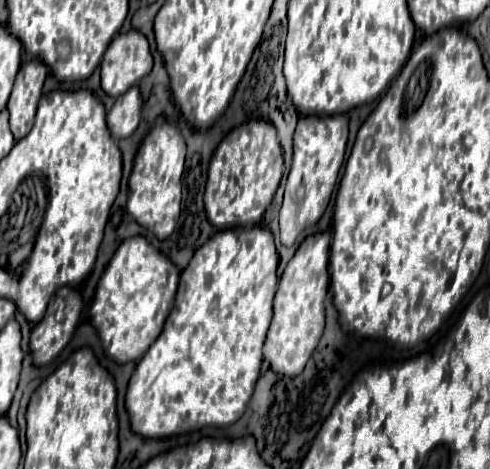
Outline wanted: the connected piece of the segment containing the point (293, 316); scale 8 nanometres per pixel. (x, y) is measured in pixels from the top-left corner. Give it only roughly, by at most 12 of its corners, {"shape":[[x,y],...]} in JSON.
{"shape":[[331,231],[279,279],[263,357],[299,375],[323,333]]}

